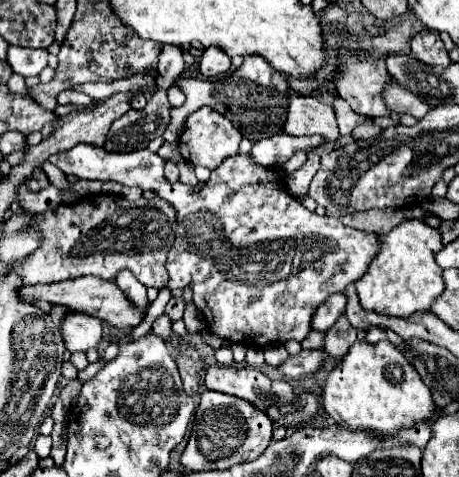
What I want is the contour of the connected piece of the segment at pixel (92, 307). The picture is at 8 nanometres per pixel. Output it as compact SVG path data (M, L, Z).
M77 277L77 279L61 281L61 283L25 285L21 289L21 297L35 297L35 299L43 299L43 301L49 301L49 303L65 305L65 307L69 307L73 311L93 315L93 317L109 323L115 329L133 329L147 315L147 309L135 309L135 305L131 305L131 301L127 301L127 297L117 289L115 283L103 281L101 277Z

